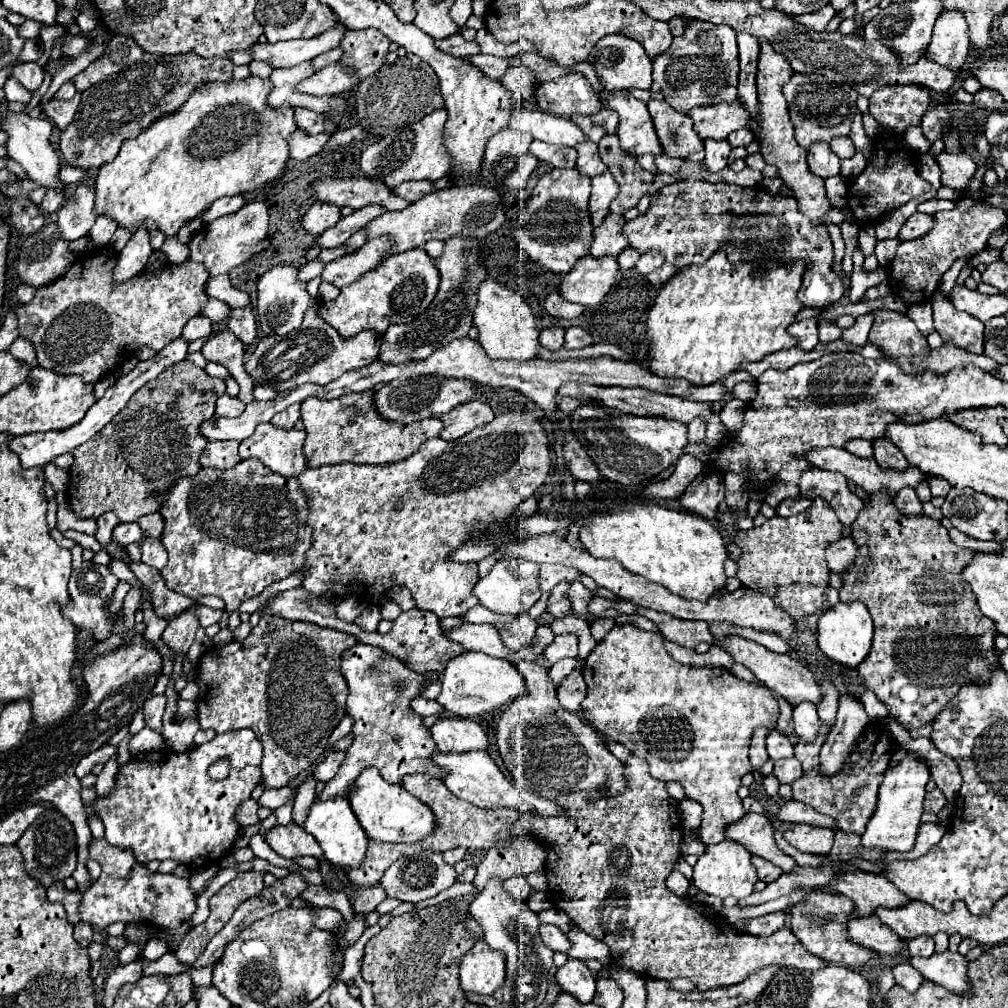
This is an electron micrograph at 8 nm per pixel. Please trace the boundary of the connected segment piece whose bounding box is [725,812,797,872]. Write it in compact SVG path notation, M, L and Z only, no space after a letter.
M747 812L743 818L737 820L737 824L727 824L725 838L739 840L751 854L773 862L785 872L797 868L797 862L779 850L773 836L773 826L765 814Z

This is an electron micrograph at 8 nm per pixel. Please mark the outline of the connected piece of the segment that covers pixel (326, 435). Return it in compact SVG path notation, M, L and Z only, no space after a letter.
M373 392L345 394L335 400L309 398L301 404L301 420L305 424L307 438L303 442L303 456L307 468L319 468L323 464L393 464L409 458L425 440L439 436L441 420L425 418L409 426L379 420L371 408Z

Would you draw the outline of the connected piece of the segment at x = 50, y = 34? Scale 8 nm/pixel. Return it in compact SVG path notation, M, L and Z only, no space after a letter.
M61 25L44 26L40 31L40 39L44 44L44 53L42 57L37 61L40 66L45 66L50 58L53 42L56 38L61 37L65 32L65 29Z

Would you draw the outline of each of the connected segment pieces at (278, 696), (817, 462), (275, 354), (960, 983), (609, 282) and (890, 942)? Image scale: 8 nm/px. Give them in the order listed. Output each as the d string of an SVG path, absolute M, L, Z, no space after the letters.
M277 616L261 618L243 642L213 646L201 656L197 664L197 718L201 730L215 730L219 734L235 728L251 728L263 744L263 786L289 786L291 780L307 772L307 768L311 768L325 752L329 734L345 716L345 698L349 690L339 672L339 660L341 654L353 644L357 644L357 638L341 630L325 630L311 622L281 620Z
M817 448L817 450L809 452L807 456L809 456L809 462L811 462L813 466L817 466L817 468L821 468L821 470L841 472L847 480L853 480L853 482L855 482L859 488L863 488L867 494L879 494L879 492L887 490L889 498L893 498L893 496L897 496L897 492L899 492L901 488L907 488L907 486L917 488L921 482L927 482L927 480L929 480L929 476L923 474L919 468L909 466L909 468L903 470L903 472L883 470L883 468L879 468L877 460L873 460L873 458L871 458L871 460L857 458L857 456L853 456L851 452L847 452L845 448Z
M313 302L303 318L299 330L293 330L285 336L265 336L259 340L255 350L245 360L245 372L253 378L255 384L271 386L279 392L289 392L301 384L329 384L341 374L363 368L377 360L381 338L373 330L363 330L351 338L343 338L331 324L325 324L321 316L317 316L317 302Z
M947 950L941 954L933 954L929 960L909 958L907 962L913 964L913 968L917 968L923 974L923 978L937 982L951 992L963 994L971 990L971 980L967 974L969 960L959 952Z
M583 256L581 260L577 260L575 268L563 278L559 286L559 294L567 302L597 306L611 290L617 272L619 266L613 256L605 256L605 258Z
M877 916L867 918L853 918L849 920L849 938L865 948L871 948L885 956L901 956L903 952L903 938L899 938L889 926L881 924Z

